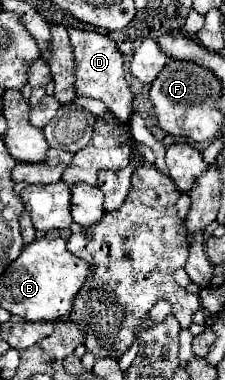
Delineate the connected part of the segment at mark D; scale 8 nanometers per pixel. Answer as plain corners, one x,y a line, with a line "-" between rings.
68,30
70,42
76,54
76,92
78,96
88,96
102,100
108,110
124,124
130,122
134,114
134,94
124,76
124,56
120,54
116,42
104,34
88,30

